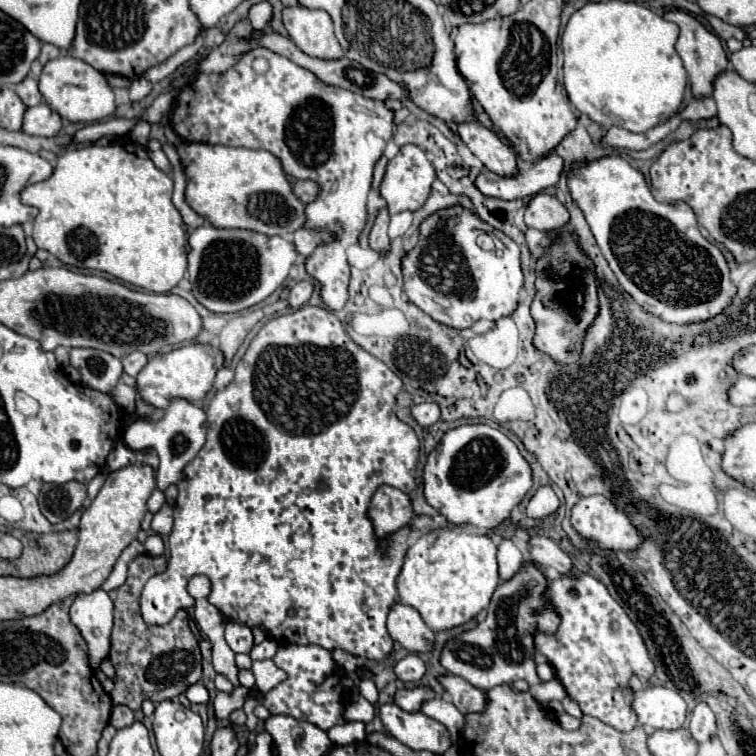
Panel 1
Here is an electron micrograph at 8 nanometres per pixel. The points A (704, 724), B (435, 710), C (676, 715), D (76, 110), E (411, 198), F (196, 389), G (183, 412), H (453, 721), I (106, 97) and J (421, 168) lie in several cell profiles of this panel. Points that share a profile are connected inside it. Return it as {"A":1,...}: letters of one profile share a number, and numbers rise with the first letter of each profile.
{"A":1,"B":2,"C":3,"D":4,"E":5,"F":6,"G":7,"H":2,"I":4,"J":5}

